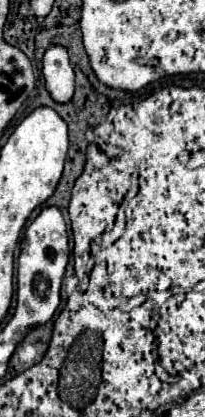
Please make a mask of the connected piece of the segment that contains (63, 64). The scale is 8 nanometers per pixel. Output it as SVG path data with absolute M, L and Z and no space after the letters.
M51 45L43 55L43 77L47 91L57 103L69 103L75 89L75 73L67 49Z

